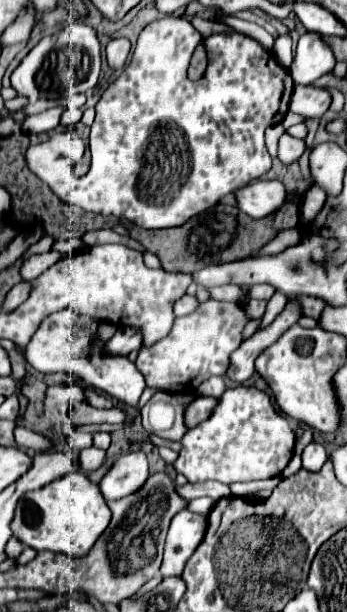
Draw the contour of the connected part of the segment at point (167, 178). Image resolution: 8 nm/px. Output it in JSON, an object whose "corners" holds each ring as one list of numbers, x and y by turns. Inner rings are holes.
{"corners":[[162,17,158,21,148,23,136,43,136,49,132,53,130,65,122,71,122,75,108,85,108,89,102,93,100,101,96,103,96,119,92,123,92,133,90,133,90,151,92,151,92,165,90,171,84,177,78,177,76,181,70,181,68,187,52,187,52,189,64,189,64,201,76,207,82,207,84,211,92,211,92,213,102,213,102,215,114,215,114,217,122,217,128,219,130,223,144,227,144,229,166,229,166,227,180,227,184,225,190,217,210,209,212,205,216,205,224,195,232,193,232,189,240,189,244,185,248,185,248,181,258,179,260,175,264,175,270,165,272,159,266,151,264,145,264,131,266,127,280,123,288,111,288,103,292,97,292,89,294,89,294,81,288,73,286,67,282,67,278,61,274,61,274,55,270,51,266,51,262,47,262,43,246,33,240,31,232,31,232,33,214,33,208,37,202,37,186,17],[204,43,206,47,206,57,208,57,208,67,202,75,202,79,198,81,190,81,186,71,192,59,194,49]]}

